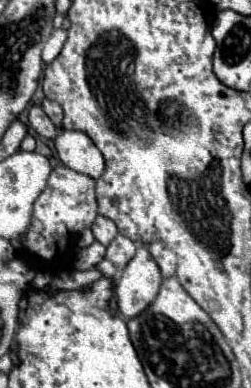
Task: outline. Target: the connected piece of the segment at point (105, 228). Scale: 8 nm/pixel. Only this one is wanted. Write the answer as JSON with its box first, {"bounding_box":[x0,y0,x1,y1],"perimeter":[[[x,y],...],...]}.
{"bounding_box":[92,216,118,246],"perimeter":[[[96,216],[96,222],[94,222],[94,226],[92,226],[92,232],[94,232],[94,238],[96,238],[100,244],[108,246],[108,244],[116,238],[118,228],[116,228],[116,224],[114,224],[110,218]]]}

